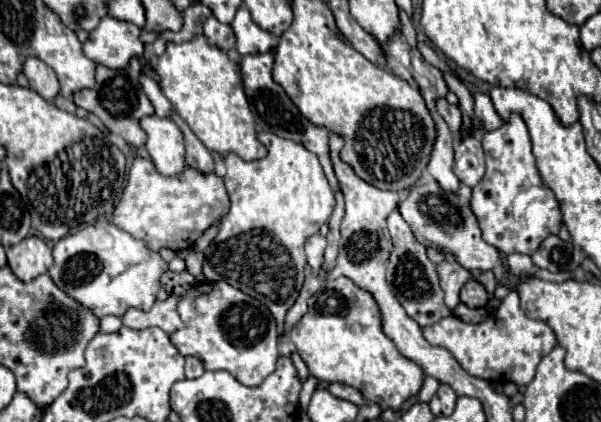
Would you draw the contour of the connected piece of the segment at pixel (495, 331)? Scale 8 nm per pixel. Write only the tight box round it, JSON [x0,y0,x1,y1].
[424,291,556,387]

